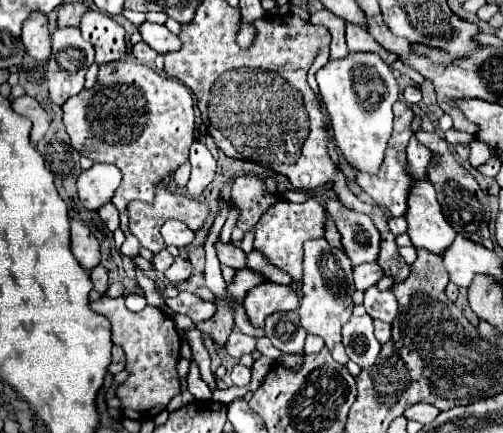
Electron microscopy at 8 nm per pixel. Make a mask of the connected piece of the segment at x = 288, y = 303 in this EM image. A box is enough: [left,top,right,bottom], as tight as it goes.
[244,284,298,330]

